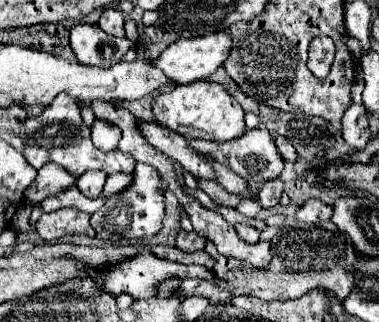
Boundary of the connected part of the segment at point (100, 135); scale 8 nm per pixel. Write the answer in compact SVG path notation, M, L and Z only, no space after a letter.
M95 119L91 125L91 137L93 145L101 151L113 151L117 149L117 143L121 139L121 129L109 121Z

